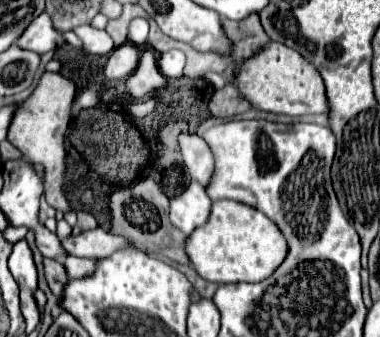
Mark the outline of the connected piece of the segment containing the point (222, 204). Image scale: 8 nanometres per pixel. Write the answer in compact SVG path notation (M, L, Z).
M215 200L209 220L187 236L185 254L189 256L193 270L207 282L259 282L269 278L283 262L287 256L287 242L283 242L279 228L259 210L235 200Z

